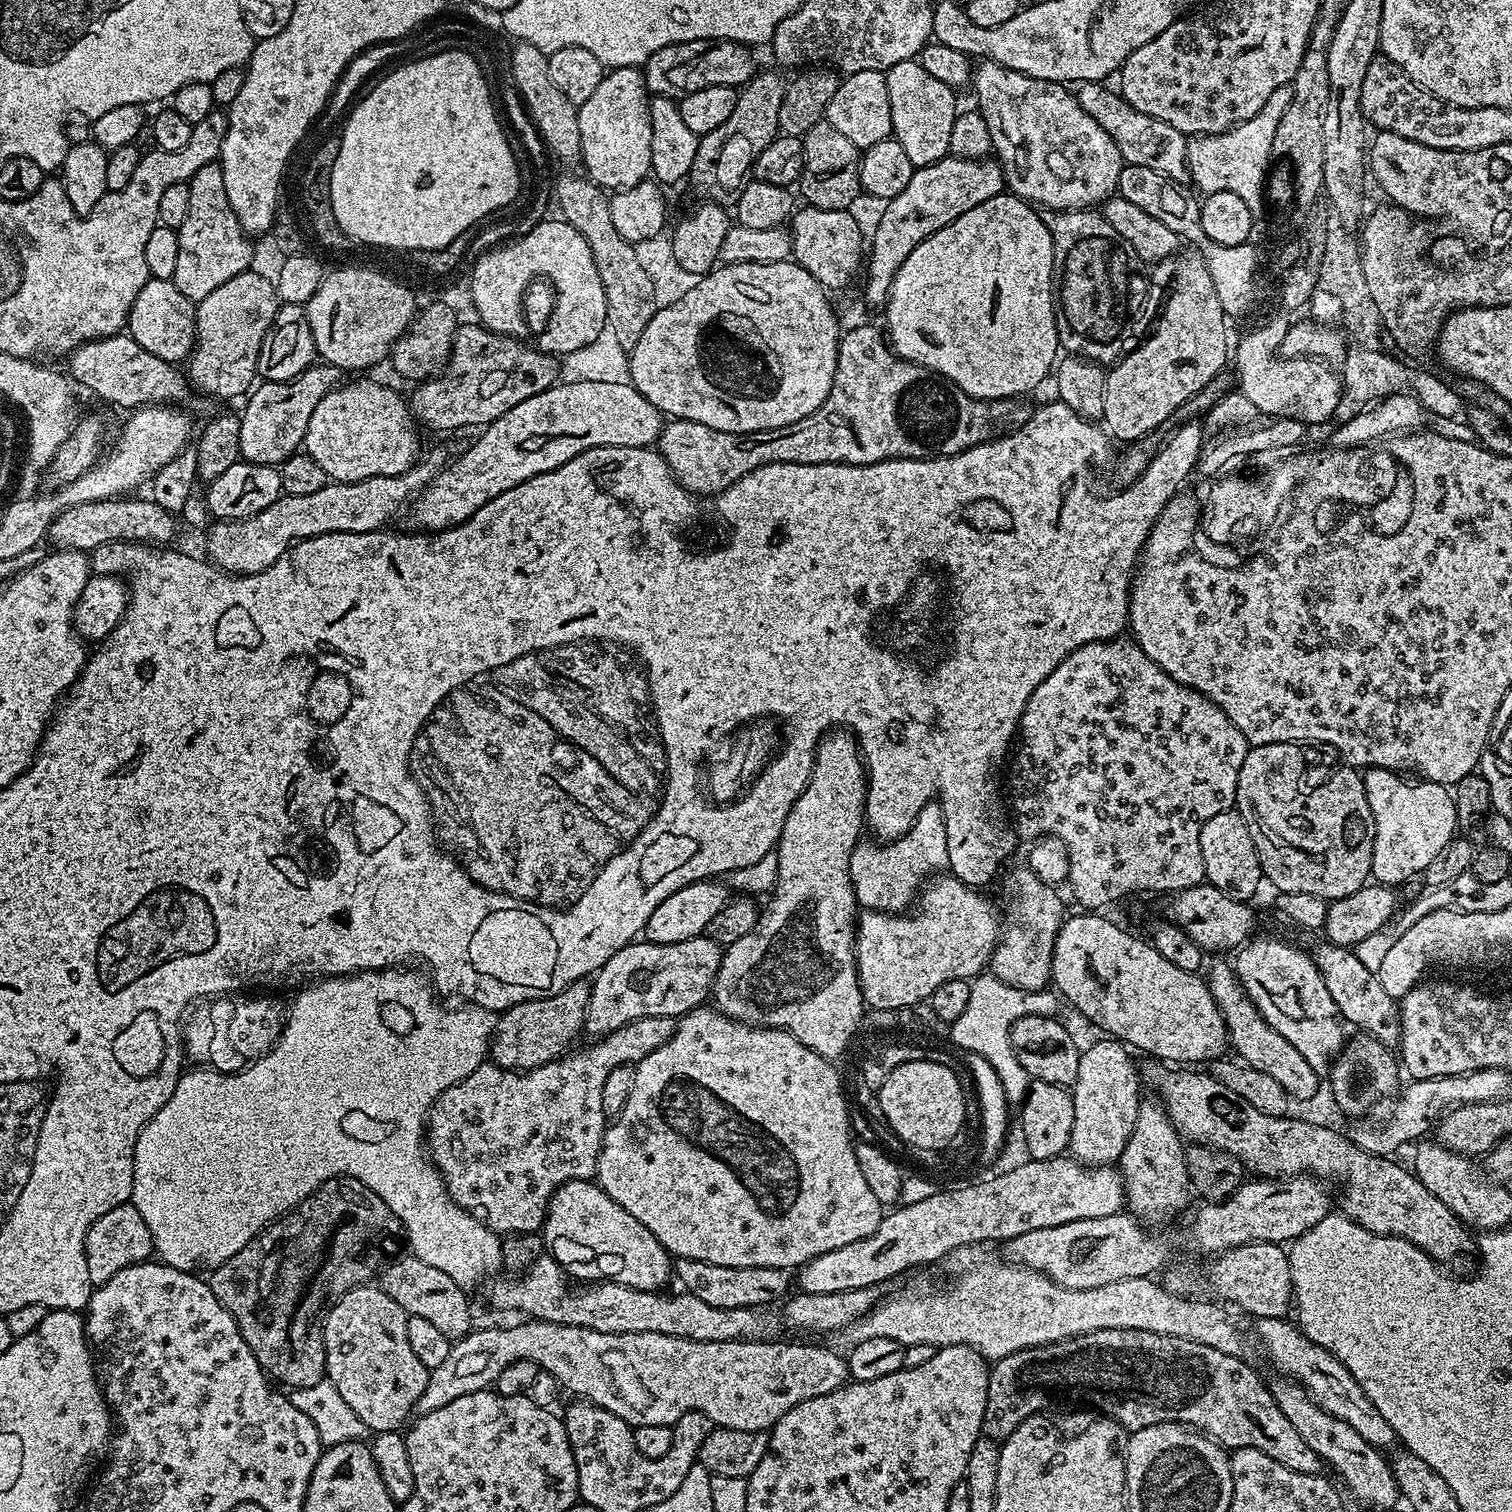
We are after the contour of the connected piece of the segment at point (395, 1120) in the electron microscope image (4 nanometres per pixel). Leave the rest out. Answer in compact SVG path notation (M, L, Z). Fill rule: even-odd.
M399 967L381 968L379 972L357 972L351 976L329 976L321 979L313 988L300 992L287 1009L284 1029L281 1030L276 1044L265 1056L258 1056L241 1072L236 1070L217 1070L212 1066L196 1066L193 1072L185 1071L174 1086L174 1094L166 1098L162 1110L146 1122L146 1126L138 1134L138 1142L134 1146L134 1182L130 1203L136 1207L138 1214L150 1226L152 1247L155 1255L163 1263L183 1272L192 1272L200 1263L215 1266L234 1258L238 1250L264 1230L273 1220L283 1216L296 1204L300 1204L314 1190L318 1190L327 1180L336 1176L349 1176L362 1182L374 1194L378 1194L394 1210L400 1219L403 1235L408 1236L411 1255L416 1256L426 1266L435 1266L442 1274L454 1278L458 1286L465 1290L479 1282L483 1276L491 1277L495 1268L501 1267L501 1237L489 1230L479 1218L473 1216L453 1200L444 1184L444 1177L432 1162L426 1147L426 1117L432 1104L459 1080L464 1080L478 1066L485 1063L490 1052L490 1037L494 1031L494 1013L477 1004L465 1003L464 1008L443 1008L436 999L437 993L423 971L400 972Z

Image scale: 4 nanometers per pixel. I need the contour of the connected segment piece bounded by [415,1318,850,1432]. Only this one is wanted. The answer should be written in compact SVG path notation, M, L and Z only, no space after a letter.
M531 1318L523 1321L525 1324L512 1324L509 1328L480 1328L468 1333L467 1336L461 1336L459 1340L453 1343L450 1354L446 1354L446 1362L442 1366L431 1369L426 1382L426 1390L422 1390L422 1398L418 1398L415 1411L423 1414L430 1410L438 1410L438 1406L446 1406L446 1402L454 1402L454 1398L462 1398L462 1394L474 1394L491 1389L495 1385L498 1374L506 1370L515 1360L529 1360L534 1362L537 1369L549 1372L558 1383L564 1388L569 1388L573 1392L573 1397L587 1398L591 1403L600 1408L610 1410L613 1418L622 1419L628 1423L628 1426L637 1428L638 1426L666 1426L667 1424L675 1426L682 1418L682 1414L687 1412L701 1412L712 1419L713 1425L729 1428L730 1430L750 1430L751 1432L768 1432L798 1402L806 1402L810 1398L818 1398L822 1394L830 1394L834 1390L843 1388L849 1383L848 1362L843 1355L839 1356L832 1348L823 1348L820 1344L776 1344L772 1340L727 1340L726 1342L698 1342L690 1338L678 1338L670 1334L606 1334L605 1332L595 1332L589 1328L579 1328L569 1324L551 1324L545 1320L533 1320Z

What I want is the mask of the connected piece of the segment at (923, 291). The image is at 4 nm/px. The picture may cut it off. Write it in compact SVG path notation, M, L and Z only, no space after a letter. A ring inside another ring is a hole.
M1001 194L994 198L986 198L982 206L974 206L974 210L966 210L950 226L942 226L930 238L923 240L914 250L910 250L910 258L898 270L898 274L892 283L892 289L888 291L888 328L886 336L897 356L902 360L909 360L911 364L920 364L936 372L940 377L947 380L949 384L961 388L966 394L970 394L975 400L1011 400L1013 398L1024 398L1032 392L1044 379L1049 379L1054 365L1061 351L1060 335L1056 329L1056 310L1054 303L1054 273L1052 263L1052 239L1050 230L1042 222L1040 212L1026 200L1011 194Z

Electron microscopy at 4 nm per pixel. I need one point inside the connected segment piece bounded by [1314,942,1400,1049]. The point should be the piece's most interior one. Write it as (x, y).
(1358, 993)

